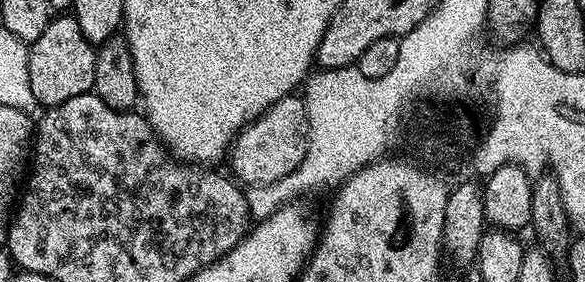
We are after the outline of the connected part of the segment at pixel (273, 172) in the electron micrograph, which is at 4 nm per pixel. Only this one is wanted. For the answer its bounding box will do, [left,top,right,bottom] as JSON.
[228,95,309,187]

